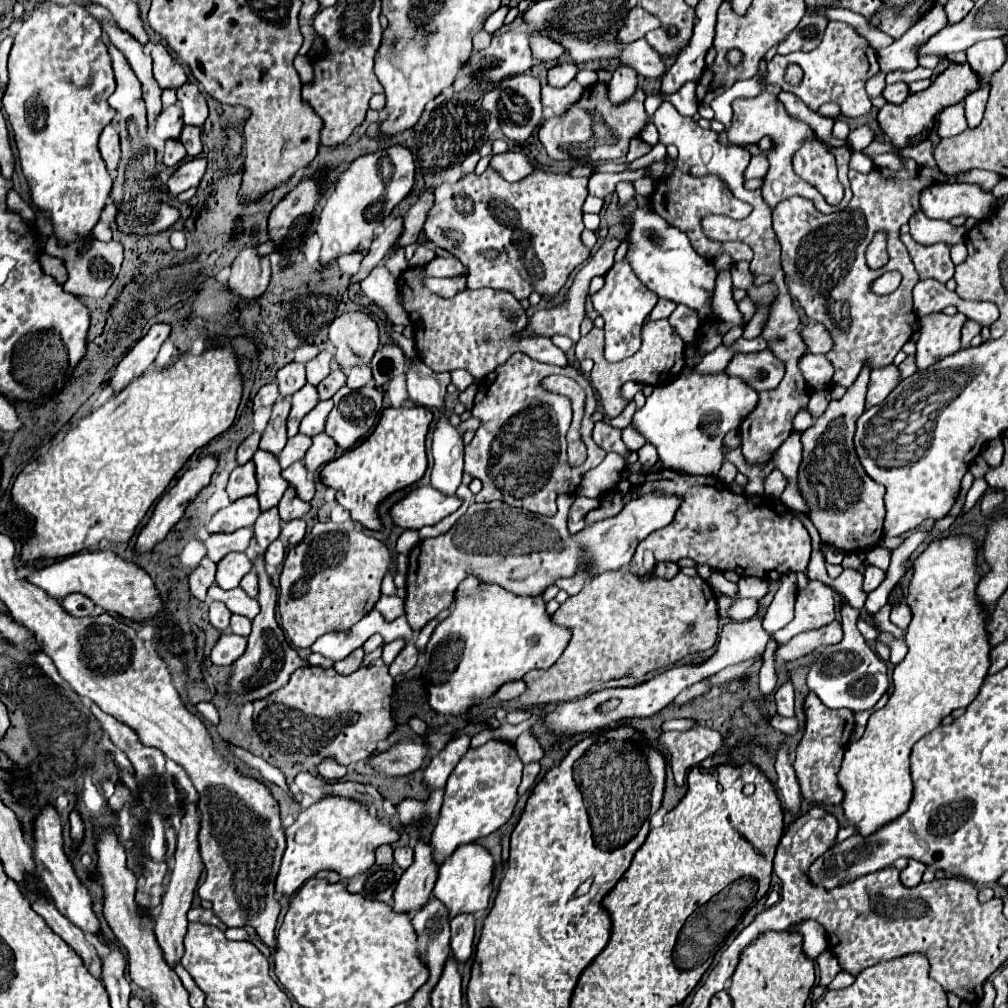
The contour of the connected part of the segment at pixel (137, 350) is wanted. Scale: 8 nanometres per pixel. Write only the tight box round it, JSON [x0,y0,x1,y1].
[110,323,172,393]

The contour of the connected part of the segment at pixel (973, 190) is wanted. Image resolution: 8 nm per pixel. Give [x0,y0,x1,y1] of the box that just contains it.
[920,183,996,221]

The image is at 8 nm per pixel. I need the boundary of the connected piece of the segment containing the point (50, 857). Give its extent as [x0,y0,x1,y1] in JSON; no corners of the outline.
[34,807,100,933]

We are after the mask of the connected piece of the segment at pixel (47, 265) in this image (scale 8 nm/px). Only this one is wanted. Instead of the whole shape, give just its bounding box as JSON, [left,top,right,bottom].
[40,253,68,285]

